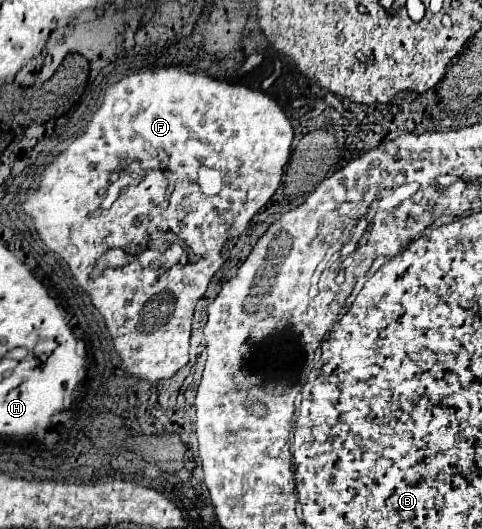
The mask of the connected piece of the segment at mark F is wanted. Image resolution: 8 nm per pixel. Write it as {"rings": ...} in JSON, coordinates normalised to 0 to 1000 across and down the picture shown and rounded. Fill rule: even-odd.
{"rings":[[[303,132],[228,159],[178,250],[91,318],[83,348],[50,382],[46,401],[66,412],[95,469],[141,495],[149,522],[212,594],[266,711],[320,726],[390,688],[402,578],[440,522],[473,491],[477,469],[515,431],[523,408],[581,352],[589,314],[602,302],[606,261],[610,246],[585,200],[539,170],[456,155],[423,136]],[[274,306],[290,306],[290,318],[311,333],[286,352],[253,359],[237,389],[212,397],[207,348],[228,340],[228,321]],[[232,469],[266,480],[266,495],[241,507],[224,503],[212,514],[199,510],[207,484]]]}

